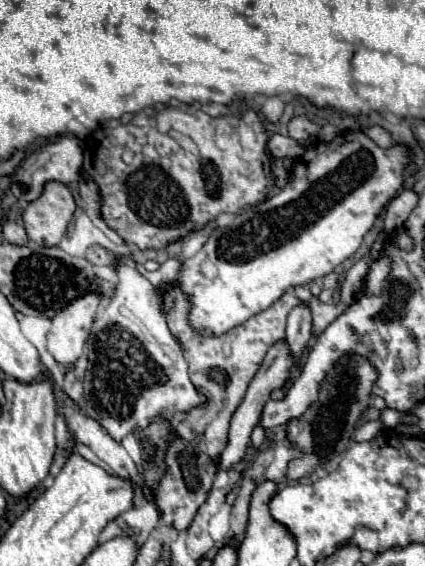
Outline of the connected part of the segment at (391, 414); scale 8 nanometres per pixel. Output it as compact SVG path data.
M386 407L386 409L382 409L382 411L380 411L378 421L380 421L384 427L394 429L396 425L400 425L400 423L402 423L402 415L404 415L404 411L396 411L396 409Z

